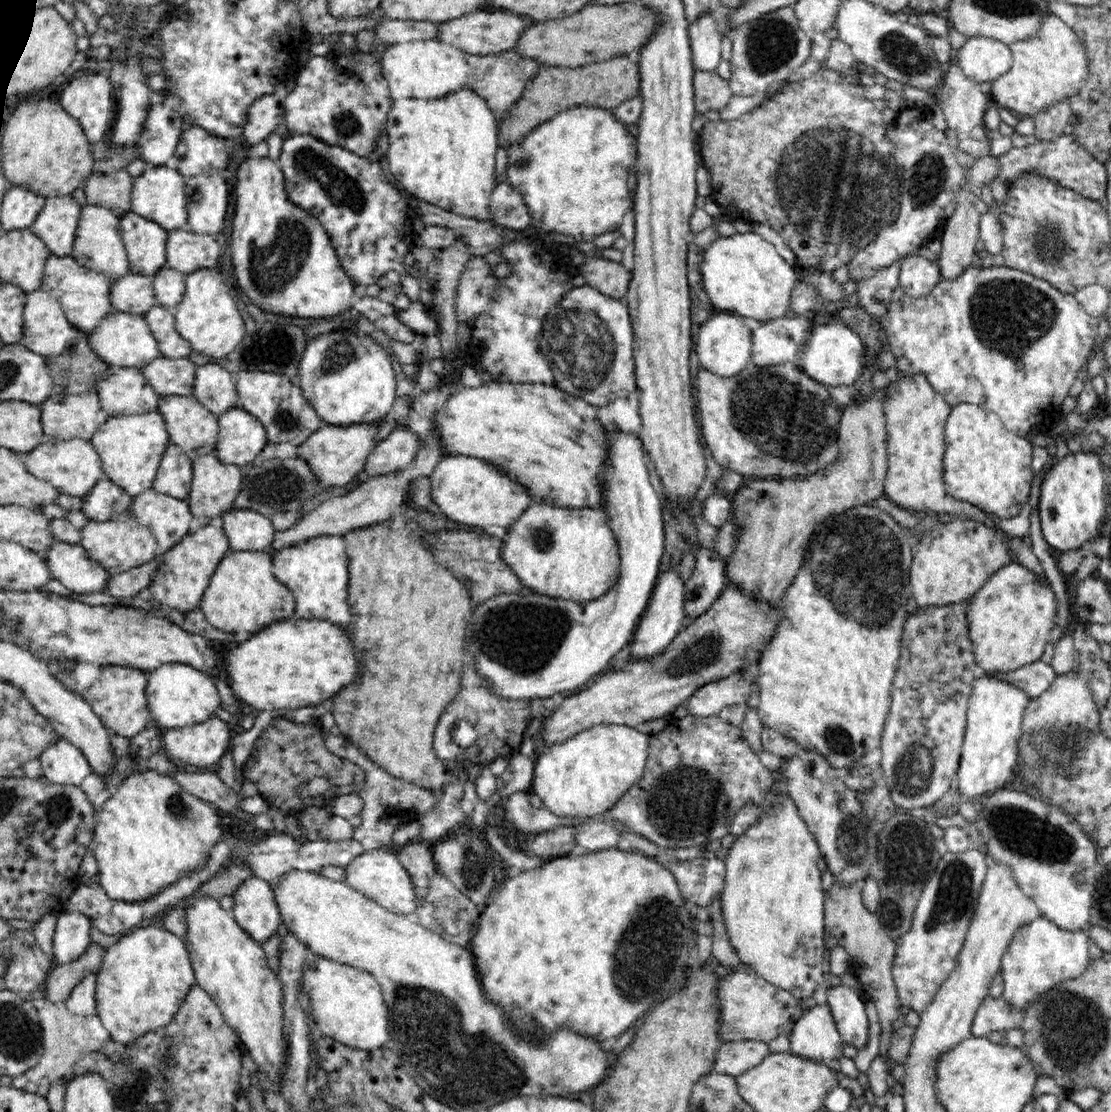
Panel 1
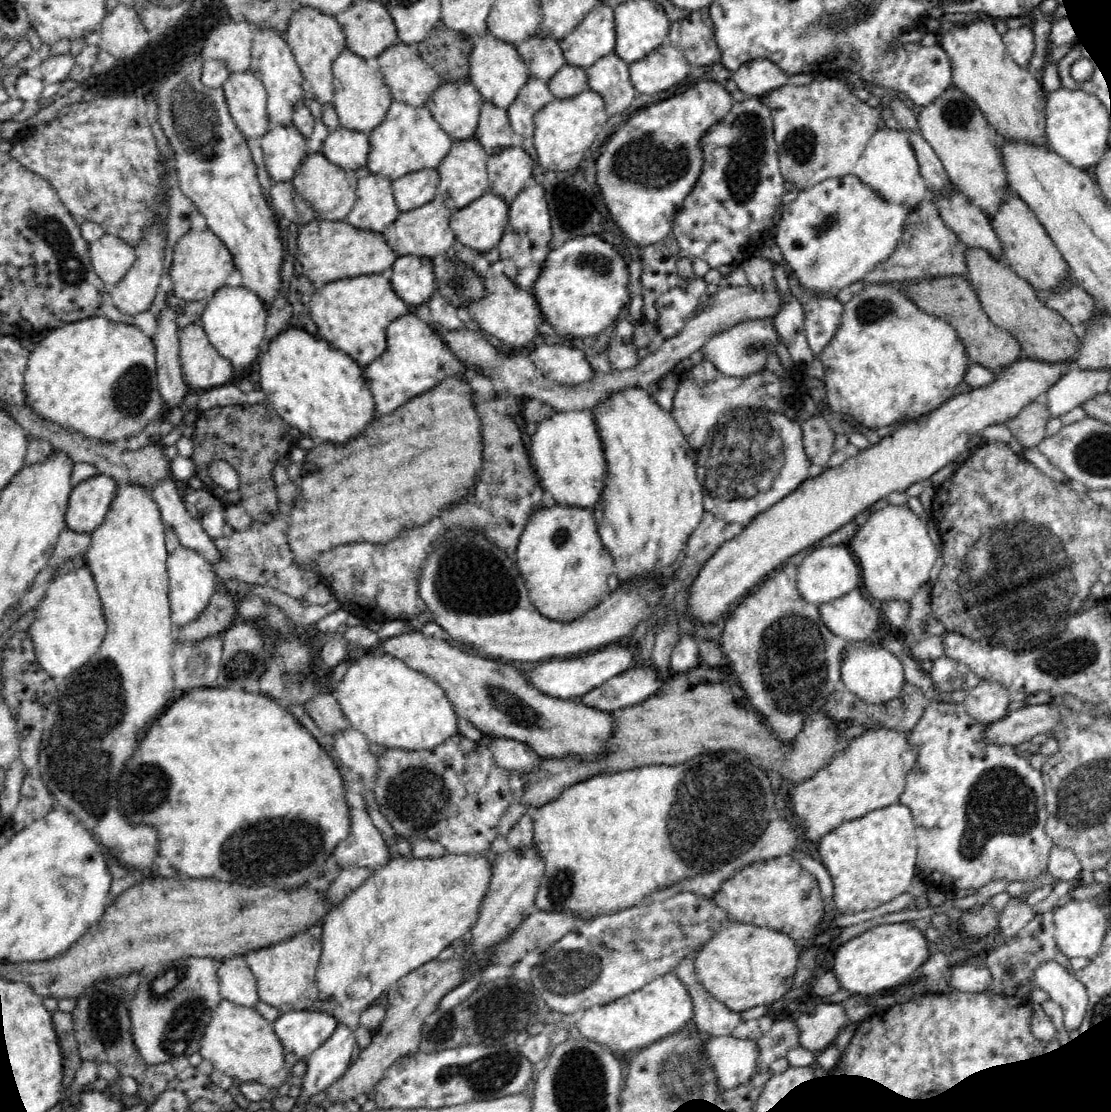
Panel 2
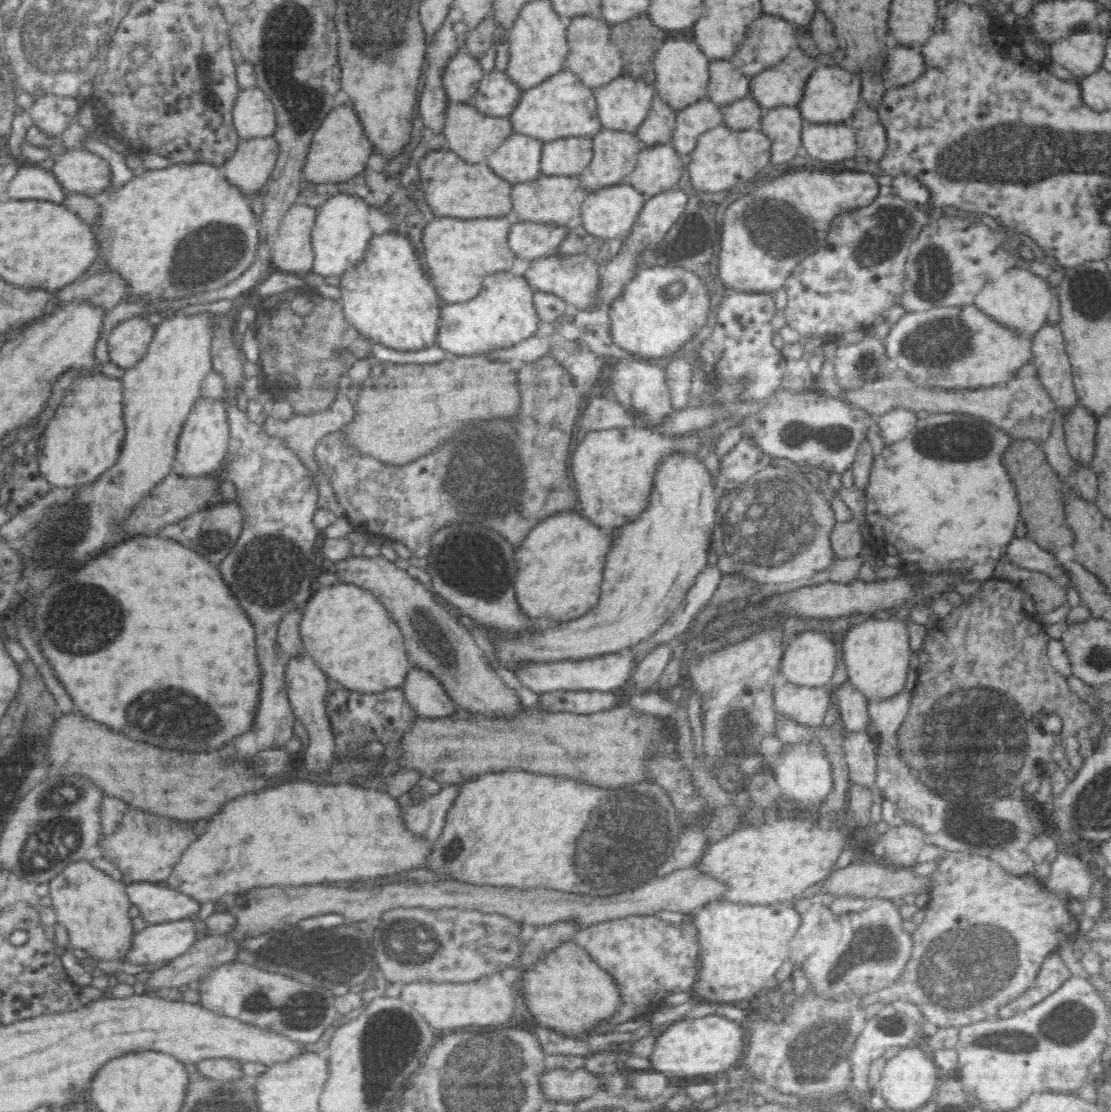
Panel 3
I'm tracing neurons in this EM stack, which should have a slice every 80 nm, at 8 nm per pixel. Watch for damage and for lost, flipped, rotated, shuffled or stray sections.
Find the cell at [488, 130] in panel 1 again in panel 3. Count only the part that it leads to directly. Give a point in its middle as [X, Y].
[947, 348]

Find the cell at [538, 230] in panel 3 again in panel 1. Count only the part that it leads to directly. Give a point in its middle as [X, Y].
[248, 529]

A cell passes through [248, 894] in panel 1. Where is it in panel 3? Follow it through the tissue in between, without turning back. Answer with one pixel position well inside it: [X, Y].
[131, 339]

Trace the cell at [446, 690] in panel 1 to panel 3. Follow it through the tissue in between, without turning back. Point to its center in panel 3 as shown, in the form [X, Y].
[402, 409]

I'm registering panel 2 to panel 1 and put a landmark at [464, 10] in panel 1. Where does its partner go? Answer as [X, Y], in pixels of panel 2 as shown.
[962, 179]

